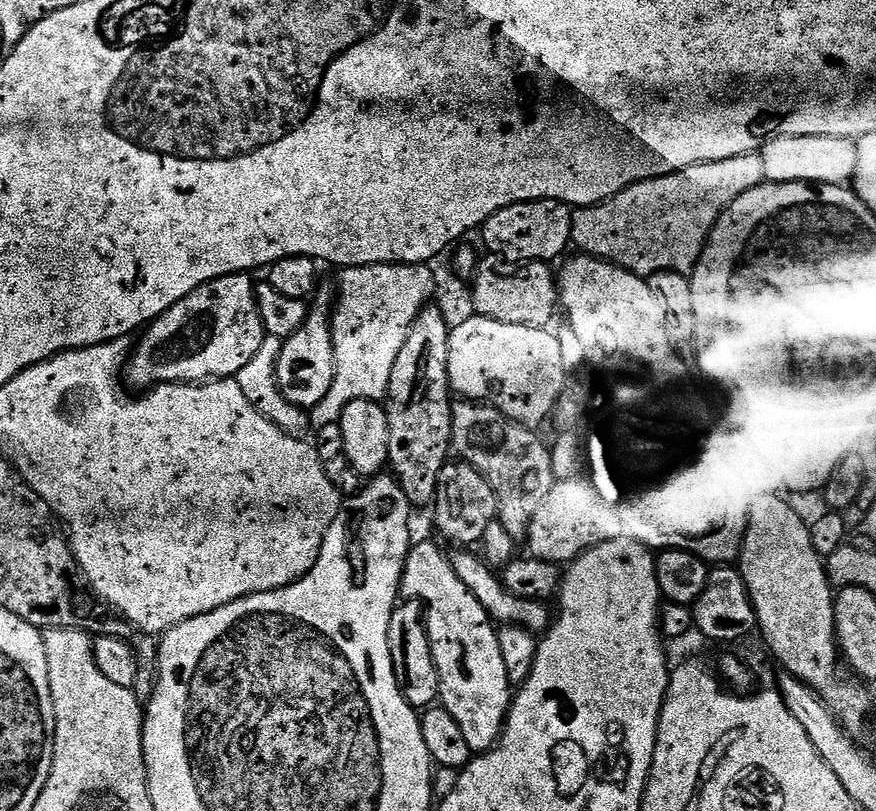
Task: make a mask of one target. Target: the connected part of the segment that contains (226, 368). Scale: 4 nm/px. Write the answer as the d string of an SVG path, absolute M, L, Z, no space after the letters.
M246 272L214 278L151 321L123 365L122 376L126 384L128 379L127 387L148 390L157 384L235 378L238 370L258 354L258 346L262 346L266 335L252 278Z

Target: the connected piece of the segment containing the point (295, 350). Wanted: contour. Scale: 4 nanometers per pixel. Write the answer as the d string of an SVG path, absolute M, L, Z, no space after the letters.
M317 291L314 301L308 309L308 317L304 325L294 333L289 340L280 346L280 357L276 363L276 381L282 394L290 402L300 408L319 409L322 398L330 390L335 374L335 352L332 341L332 316L334 296L330 291Z

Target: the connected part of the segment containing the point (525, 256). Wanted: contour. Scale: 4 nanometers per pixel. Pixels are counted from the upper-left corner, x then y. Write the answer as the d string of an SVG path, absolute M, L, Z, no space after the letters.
M518 200L488 217L488 221L482 225L484 244L492 251L489 253L516 262L555 261L555 256L563 257L563 252L572 244L572 214L573 209L560 200Z

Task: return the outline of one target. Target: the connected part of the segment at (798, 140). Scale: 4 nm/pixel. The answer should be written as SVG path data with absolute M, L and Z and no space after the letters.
M828 130L818 132L781 132L759 145L765 177L769 181L802 180L813 184L839 184L850 176L850 144Z

